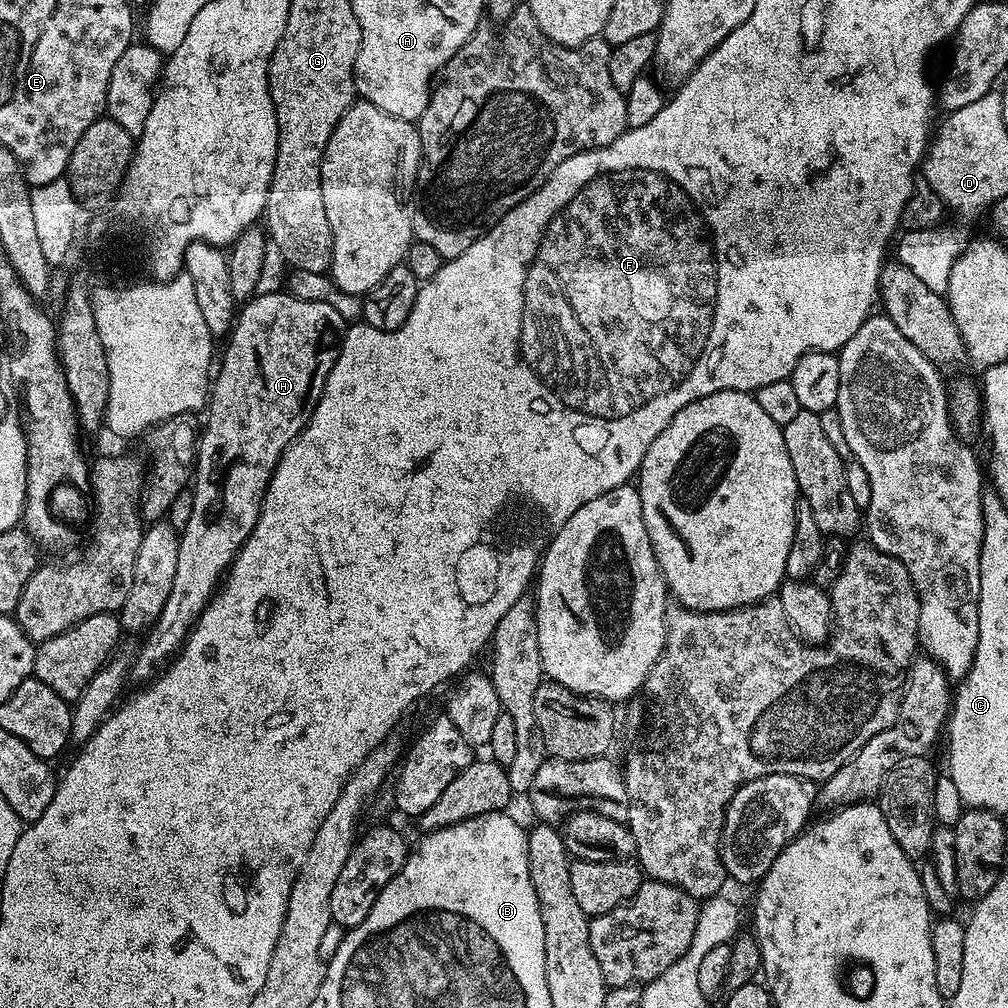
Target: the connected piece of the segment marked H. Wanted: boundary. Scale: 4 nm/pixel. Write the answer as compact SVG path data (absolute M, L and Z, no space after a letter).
M287 290L261 292L253 295L251 299L237 311L236 319L226 338L226 343L228 343L228 345L224 348L224 357L222 357L221 360L219 357L218 367L215 369L214 379L210 384L210 399L206 404L208 421L202 424L202 431L198 436L196 463L194 465L194 483L190 488L192 494L190 522L186 522L186 526L179 533L178 570L174 570L174 586L170 590L170 598L166 598L166 606L162 606L162 614L156 619L155 624L152 625L150 631L147 633L147 636L149 635L148 641L145 642L140 653L137 654L136 660L134 656L130 664L135 679L137 676L140 682L151 681L153 677L157 675L158 670L167 668L173 657L183 649L184 639L188 636L189 632L196 627L196 621L199 620L202 610L207 606L209 600L212 599L214 593L217 591L226 569L231 565L240 547L250 538L250 534L254 530L254 526L260 517L260 507L264 501L264 495L268 489L270 478L276 469L276 464L282 458L284 451L290 446L290 442L294 442L296 435L307 426L308 419L312 417L312 411L316 408L316 404L324 392L326 378L330 374L330 370L334 366L334 362L340 353L340 343L344 340L345 331L346 321L342 318L342 314L338 314L338 310L334 310L334 306L330 306L326 302L303 300L302 298L292 295L292 293Z

